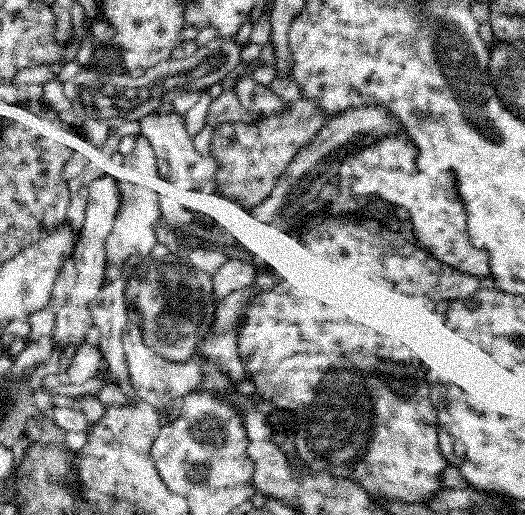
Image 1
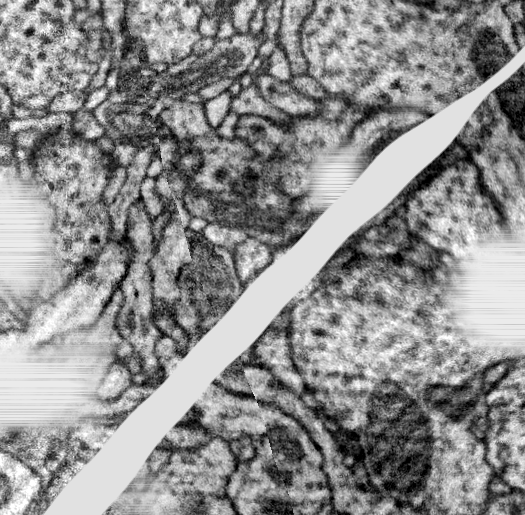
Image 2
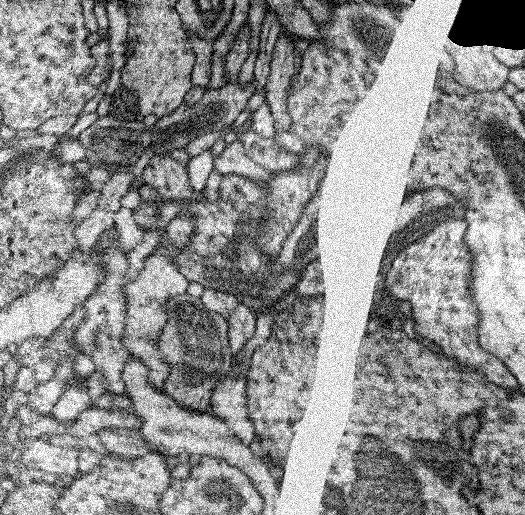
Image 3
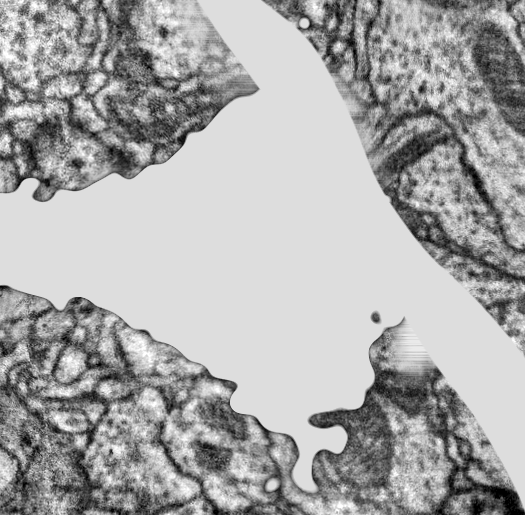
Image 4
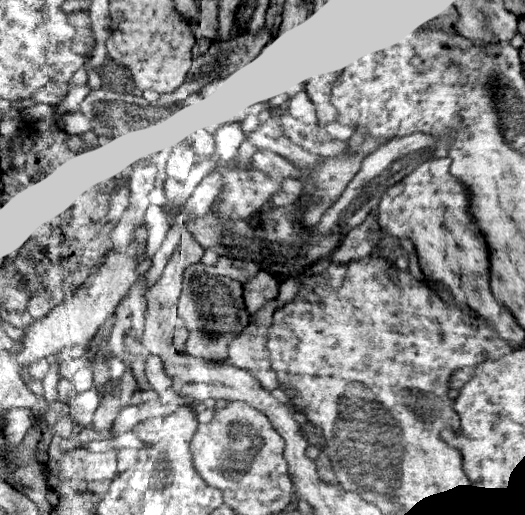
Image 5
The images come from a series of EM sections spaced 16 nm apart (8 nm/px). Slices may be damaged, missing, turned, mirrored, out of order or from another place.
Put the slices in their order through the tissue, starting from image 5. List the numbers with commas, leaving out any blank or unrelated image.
5, 3, 2, 4, 1

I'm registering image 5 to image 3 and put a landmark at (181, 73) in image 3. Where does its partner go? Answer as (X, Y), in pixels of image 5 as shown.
(179, 53)

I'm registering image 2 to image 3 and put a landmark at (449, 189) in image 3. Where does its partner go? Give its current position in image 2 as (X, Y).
(426, 109)

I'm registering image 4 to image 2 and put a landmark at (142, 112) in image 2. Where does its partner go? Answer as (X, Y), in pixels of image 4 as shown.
(149, 103)

